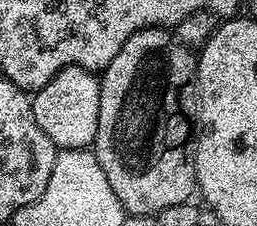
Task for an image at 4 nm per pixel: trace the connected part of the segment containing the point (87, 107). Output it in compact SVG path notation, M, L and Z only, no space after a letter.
M79 66L65 68L49 84L45 84L45 88L34 91L31 107L37 124L41 124L41 132L45 132L59 150L86 150L97 136L101 108L99 78Z

